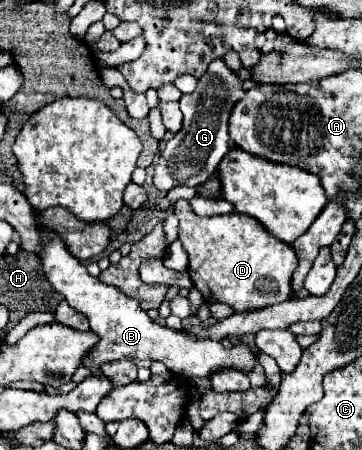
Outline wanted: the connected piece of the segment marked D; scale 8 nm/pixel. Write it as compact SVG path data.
M178 200L174 214L180 220L178 240L190 258L188 274L208 304L226 302L236 312L246 312L292 298L290 280L298 268L296 252L270 236L254 218L238 212L202 218L190 210L188 200Z

